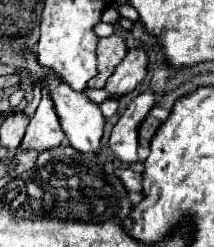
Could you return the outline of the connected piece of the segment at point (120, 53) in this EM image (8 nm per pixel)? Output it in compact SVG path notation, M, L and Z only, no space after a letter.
M118 35L100 37L96 47L96 59L98 59L98 75L88 81L88 87L102 89L106 79L114 73L114 69L120 65L120 61L126 57L126 43Z

